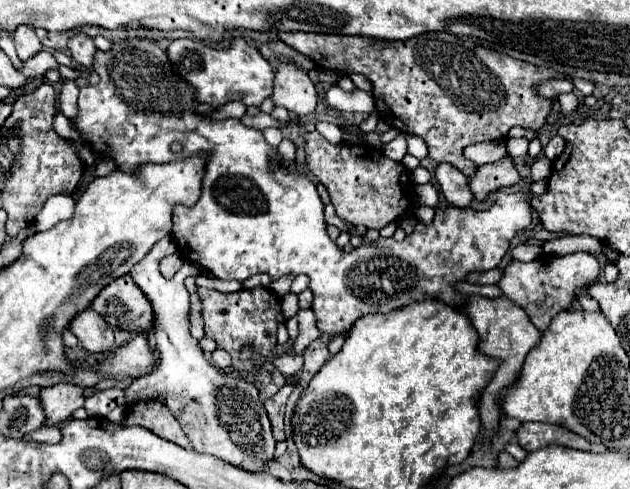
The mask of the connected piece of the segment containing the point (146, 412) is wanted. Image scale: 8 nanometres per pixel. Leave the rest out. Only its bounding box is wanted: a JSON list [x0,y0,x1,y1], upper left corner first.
[123,400,191,448]

